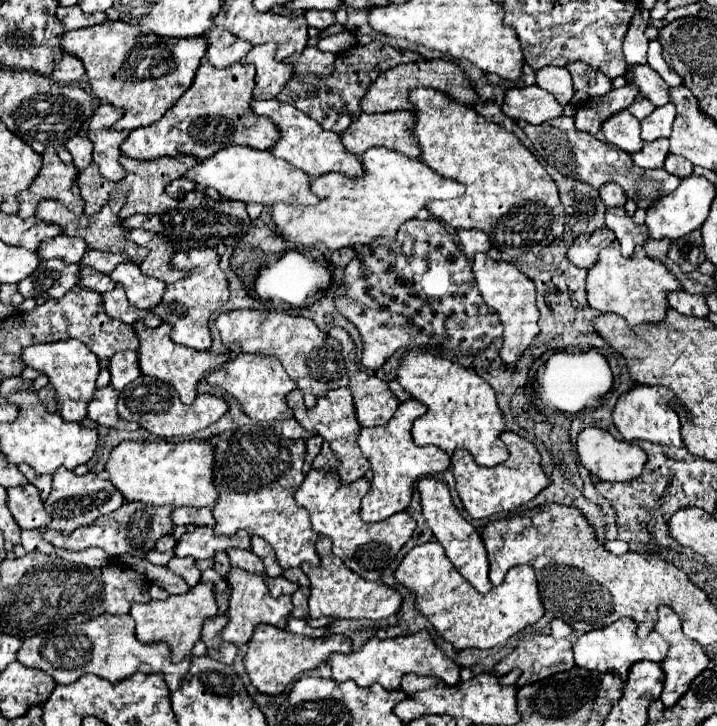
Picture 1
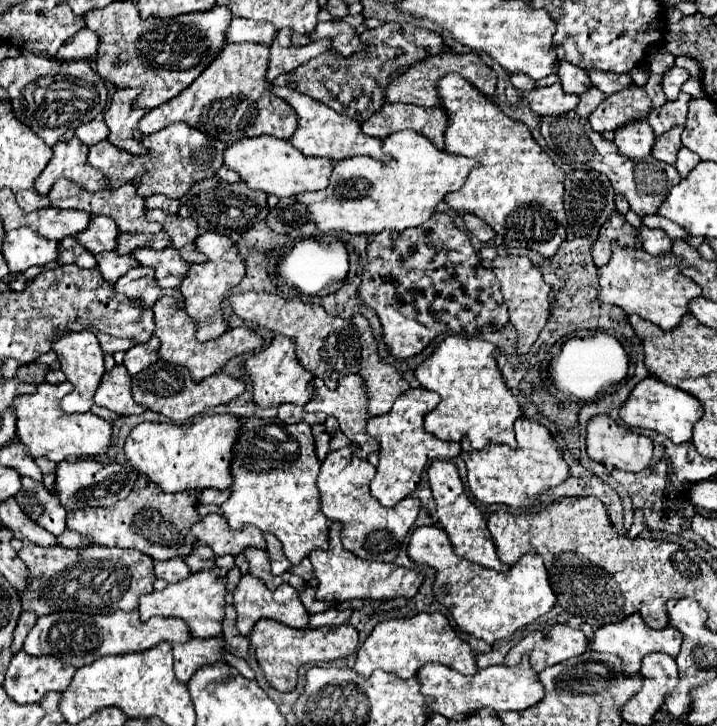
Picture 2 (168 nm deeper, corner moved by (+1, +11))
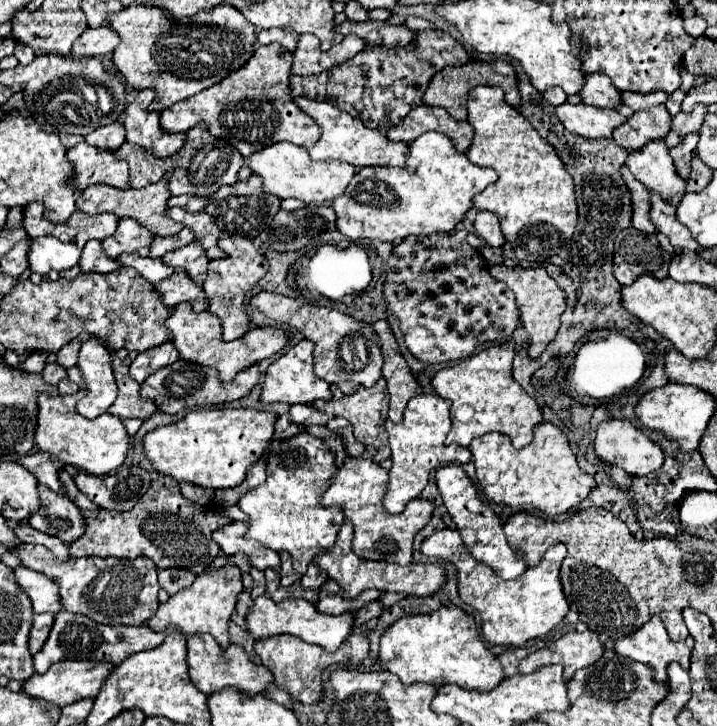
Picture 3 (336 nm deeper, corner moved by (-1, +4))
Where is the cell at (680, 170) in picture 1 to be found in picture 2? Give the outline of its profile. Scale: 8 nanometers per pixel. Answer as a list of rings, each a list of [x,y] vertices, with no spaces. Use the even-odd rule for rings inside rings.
[[[681,147],[679,149],[679,153],[677,153],[677,161],[675,161],[675,169],[679,171],[679,175],[681,177],[687,177],[687,173],[699,163],[701,159],[699,159],[699,155],[695,155],[695,153],[691,153],[689,149],[685,149],[685,147]]]

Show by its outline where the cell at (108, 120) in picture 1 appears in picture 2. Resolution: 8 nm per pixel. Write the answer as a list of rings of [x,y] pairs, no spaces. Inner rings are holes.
[[[117,89],[105,111],[105,123],[109,127],[107,141],[131,155],[147,153],[147,149],[139,145],[141,133],[137,129],[137,121],[145,115],[145,111],[135,109],[135,115],[133,115],[133,107],[131,107],[137,95],[139,95],[139,89]],[[133,131],[135,131],[135,137],[133,137]]]

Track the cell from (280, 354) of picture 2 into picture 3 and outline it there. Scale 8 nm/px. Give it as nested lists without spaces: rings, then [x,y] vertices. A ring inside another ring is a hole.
[[[301,340],[299,344],[295,344],[291,350],[281,354],[267,368],[265,382],[263,382],[263,394],[261,394],[263,404],[273,404],[273,402],[309,404],[315,400],[331,400],[331,398],[333,398],[333,392],[329,384],[323,378],[319,378],[313,370],[313,342],[309,340]]]

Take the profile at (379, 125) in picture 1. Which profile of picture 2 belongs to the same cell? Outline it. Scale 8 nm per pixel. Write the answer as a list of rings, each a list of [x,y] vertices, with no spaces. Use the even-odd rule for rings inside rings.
[[[387,103],[367,121],[363,121],[361,129],[365,135],[375,139],[385,139],[401,129],[413,129],[423,133],[435,147],[443,149],[443,125],[445,113],[441,107]]]

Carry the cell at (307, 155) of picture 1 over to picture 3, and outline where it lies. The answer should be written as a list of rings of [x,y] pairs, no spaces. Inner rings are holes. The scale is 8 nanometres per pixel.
[[[295,98],[295,104],[303,112],[307,112],[323,130],[321,140],[309,150],[313,160],[331,160],[333,158],[333,160],[355,164],[357,168],[363,168],[363,166],[399,166],[399,168],[405,168],[407,166],[405,164],[407,152],[409,152],[407,142],[391,142],[383,132],[363,126],[363,122],[359,118],[353,118],[351,114],[339,110],[333,104],[309,100],[309,98]]]

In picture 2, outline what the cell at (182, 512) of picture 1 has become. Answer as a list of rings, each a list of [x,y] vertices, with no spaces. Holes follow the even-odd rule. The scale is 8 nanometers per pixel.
[[[205,489],[199,493],[199,503],[201,505],[221,505],[223,501],[229,499],[229,489],[227,491],[215,491],[215,489]]]

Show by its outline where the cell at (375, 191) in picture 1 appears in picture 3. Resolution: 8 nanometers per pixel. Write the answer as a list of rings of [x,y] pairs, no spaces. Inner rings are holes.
[[[427,132],[411,144],[407,166],[415,166],[415,172],[367,166],[353,176],[345,190],[347,194],[333,202],[337,228],[343,236],[351,240],[377,238],[383,242],[399,242],[411,234],[453,232],[471,210],[473,196],[497,180],[497,172],[469,162],[467,154],[459,152],[455,144],[439,132]]]

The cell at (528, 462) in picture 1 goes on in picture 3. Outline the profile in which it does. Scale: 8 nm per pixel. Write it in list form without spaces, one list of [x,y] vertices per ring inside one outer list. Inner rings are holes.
[[[541,422],[535,428],[533,442],[521,450],[515,450],[509,436],[499,432],[489,432],[473,440],[469,450],[477,468],[479,486],[489,502],[525,508],[533,506],[553,518],[577,508],[597,486],[595,478],[579,468],[567,436],[549,422]]]

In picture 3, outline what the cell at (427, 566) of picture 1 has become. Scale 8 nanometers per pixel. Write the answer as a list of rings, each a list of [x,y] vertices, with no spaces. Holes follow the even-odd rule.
[[[445,528],[429,536],[423,542],[421,552],[425,556],[449,560],[457,566],[459,596],[465,604],[479,612],[483,638],[491,644],[517,648],[525,646],[525,642],[545,636],[549,630],[553,630],[569,612],[569,604],[561,586],[561,562],[567,556],[565,544],[553,544],[535,568],[527,568],[525,574],[517,576],[515,580],[503,580],[487,564],[471,558],[457,528]]]

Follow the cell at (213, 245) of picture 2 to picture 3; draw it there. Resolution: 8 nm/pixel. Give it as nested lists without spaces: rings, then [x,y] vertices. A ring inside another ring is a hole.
[[[225,236],[219,240],[219,244],[225,250],[225,258],[209,262],[209,272],[207,272],[207,280],[203,282],[203,288],[209,298],[209,310],[217,314],[223,322],[223,340],[229,342],[229,340],[237,340],[251,328],[247,316],[247,296],[255,288],[255,284],[269,272],[269,266],[265,254],[249,238]]]

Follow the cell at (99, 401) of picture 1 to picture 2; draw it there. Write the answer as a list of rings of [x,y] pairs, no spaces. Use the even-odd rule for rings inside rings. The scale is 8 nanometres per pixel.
[[[115,365],[109,373],[103,375],[97,391],[95,391],[95,405],[115,411],[119,415],[141,415],[145,413],[145,405],[135,405],[131,397],[131,377],[123,369],[123,365]]]

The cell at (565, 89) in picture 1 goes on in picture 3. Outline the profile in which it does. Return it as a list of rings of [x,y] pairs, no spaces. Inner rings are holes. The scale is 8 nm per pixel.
[[[589,74],[585,78],[585,88],[581,90],[581,98],[587,106],[597,108],[617,108],[621,102],[621,94],[617,96],[617,88],[603,74]]]

